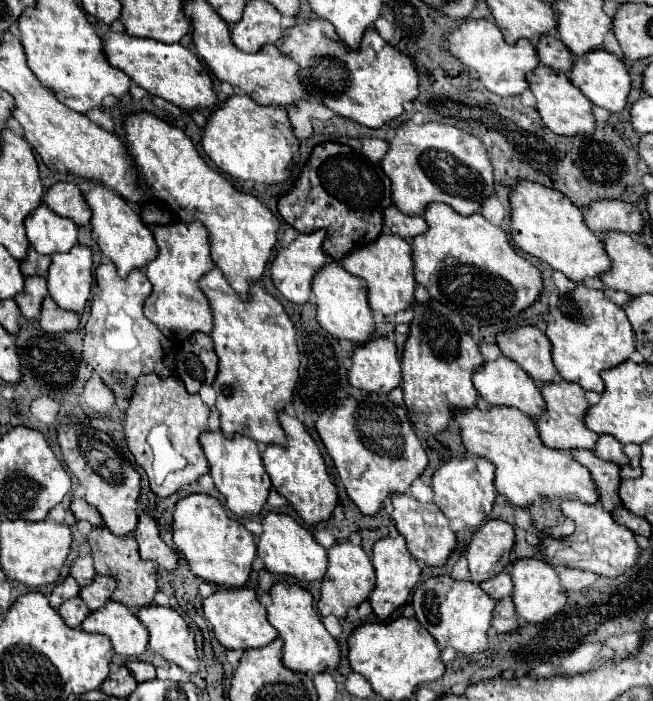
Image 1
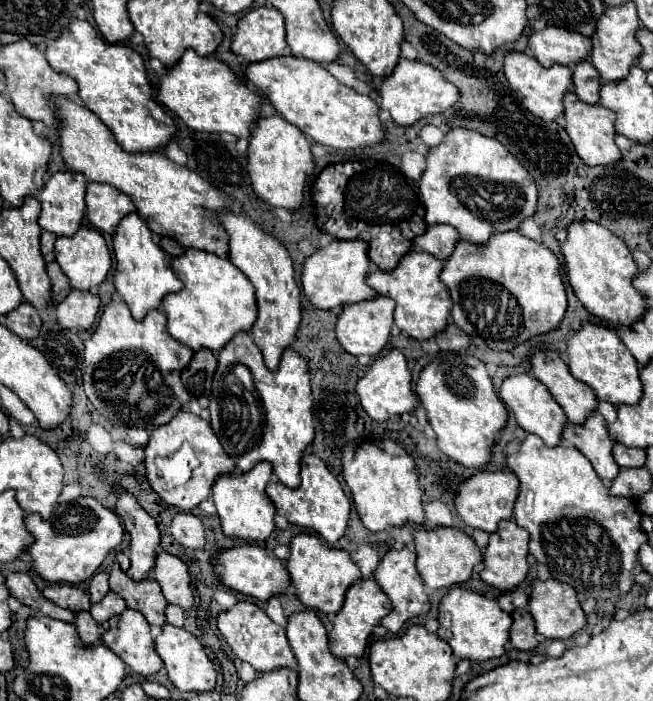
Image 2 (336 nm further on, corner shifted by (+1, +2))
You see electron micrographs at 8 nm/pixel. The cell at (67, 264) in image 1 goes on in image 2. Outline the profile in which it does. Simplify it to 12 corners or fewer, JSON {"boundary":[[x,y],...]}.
{"boundary":[[82,226],[56,238],[70,286],[96,290],[112,266],[102,234]]}

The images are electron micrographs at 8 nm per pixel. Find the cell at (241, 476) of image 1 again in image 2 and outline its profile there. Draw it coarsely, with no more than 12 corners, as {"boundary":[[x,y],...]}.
{"boundary":[[272,466],[224,474],[212,486],[222,530],[266,540],[274,504]]}

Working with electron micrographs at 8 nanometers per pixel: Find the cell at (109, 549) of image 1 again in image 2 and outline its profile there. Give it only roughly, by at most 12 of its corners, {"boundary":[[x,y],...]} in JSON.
{"boundary":[[118,562],[110,590],[150,624],[166,622],[168,602],[154,578],[136,582]]}

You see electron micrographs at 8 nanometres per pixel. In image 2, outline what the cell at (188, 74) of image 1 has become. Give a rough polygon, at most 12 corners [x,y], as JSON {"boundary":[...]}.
{"boundary":[[190,48],[158,76],[188,128],[250,136],[262,96]]}

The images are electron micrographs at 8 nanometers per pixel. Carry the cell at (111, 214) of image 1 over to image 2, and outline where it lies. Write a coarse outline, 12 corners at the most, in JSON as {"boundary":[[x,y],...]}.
{"boundary":[[136,212],[112,238],[114,286],[136,320],[178,292],[164,250]]}

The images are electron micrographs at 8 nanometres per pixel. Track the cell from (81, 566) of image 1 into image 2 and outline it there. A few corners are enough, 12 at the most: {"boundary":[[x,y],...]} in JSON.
{"boundary":[[108,572],[92,576],[90,602],[100,602],[108,592]]}

